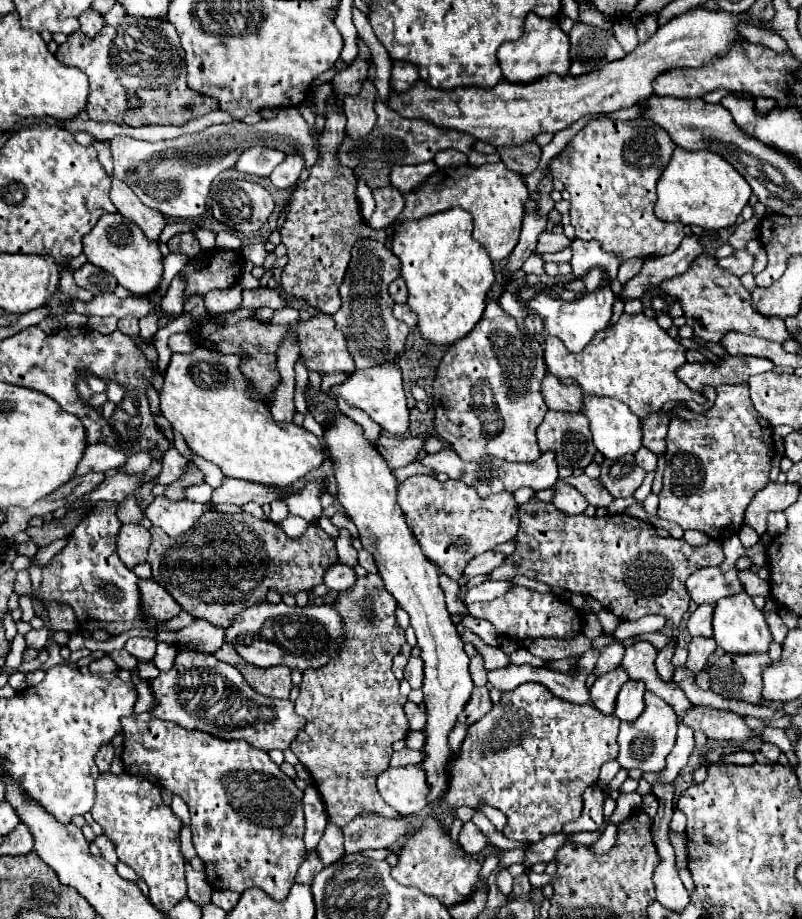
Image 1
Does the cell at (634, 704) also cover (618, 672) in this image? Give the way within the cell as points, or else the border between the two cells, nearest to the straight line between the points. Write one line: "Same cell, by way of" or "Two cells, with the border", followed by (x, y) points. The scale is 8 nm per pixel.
Two cells, with the border (613, 715), (615, 710), (616, 698), (618, 697), (618, 692), (620, 691), (620, 688), (622, 688), (622, 686), (629, 679)

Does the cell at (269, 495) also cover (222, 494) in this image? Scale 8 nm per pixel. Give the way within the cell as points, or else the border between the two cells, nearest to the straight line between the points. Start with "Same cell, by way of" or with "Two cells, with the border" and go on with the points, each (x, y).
Same cell, by way of (247, 490)

